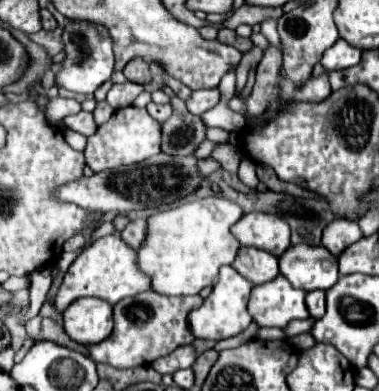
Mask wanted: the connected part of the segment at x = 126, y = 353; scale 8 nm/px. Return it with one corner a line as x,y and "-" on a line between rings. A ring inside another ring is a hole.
154,290
142,292
134,298
124,298
114,304
114,330
100,342
92,344
90,354
94,362
104,362
114,368
148,366
156,358
174,352
178,346
192,344
194,336
188,328
188,312
202,304
202,296
160,296

